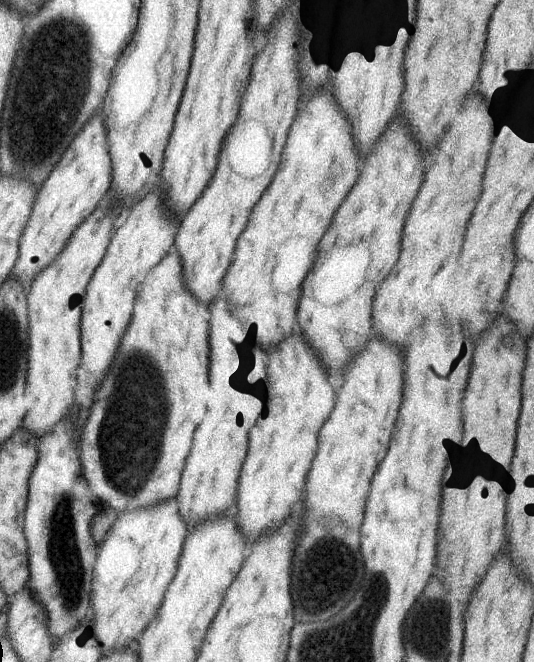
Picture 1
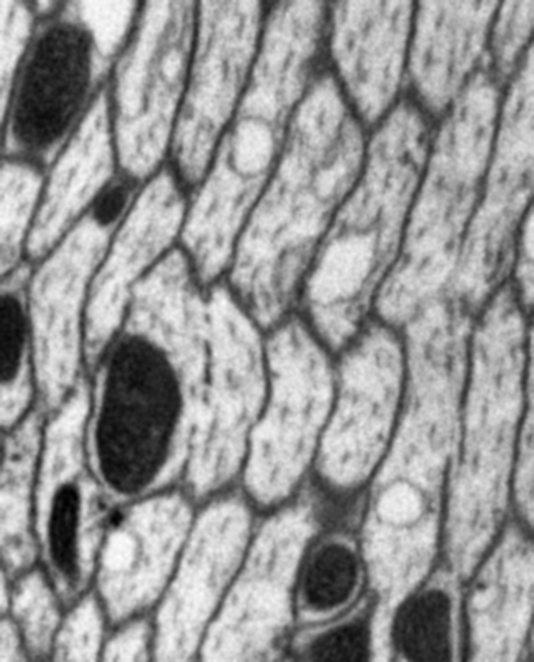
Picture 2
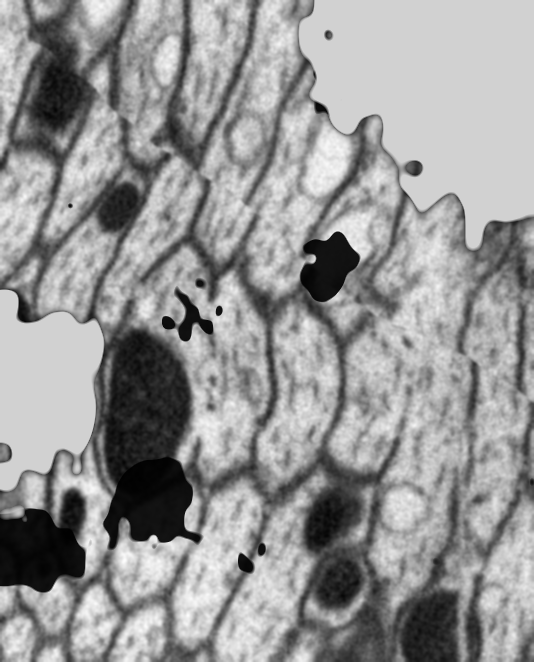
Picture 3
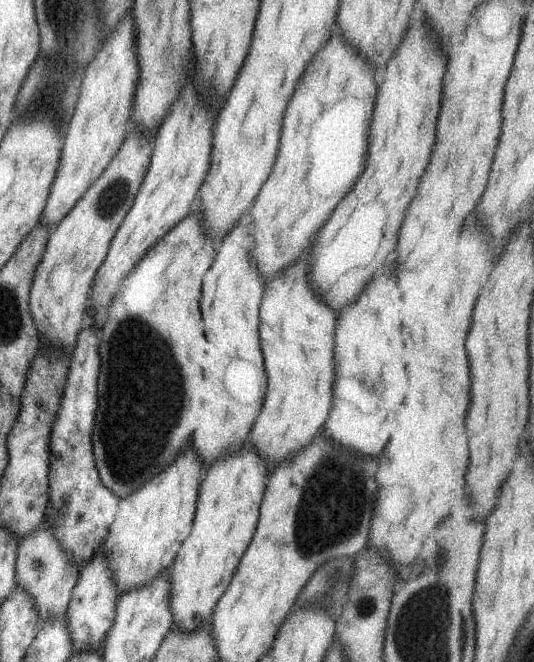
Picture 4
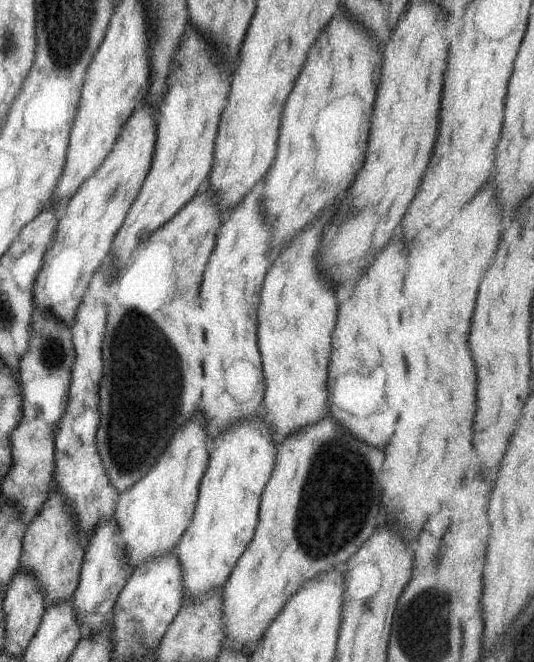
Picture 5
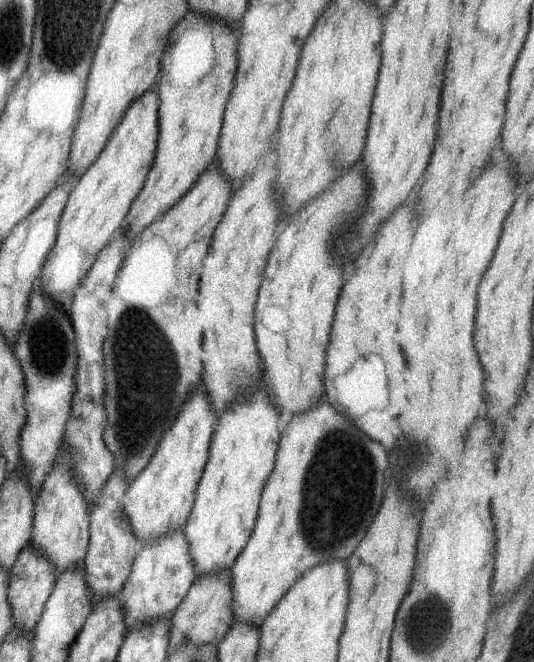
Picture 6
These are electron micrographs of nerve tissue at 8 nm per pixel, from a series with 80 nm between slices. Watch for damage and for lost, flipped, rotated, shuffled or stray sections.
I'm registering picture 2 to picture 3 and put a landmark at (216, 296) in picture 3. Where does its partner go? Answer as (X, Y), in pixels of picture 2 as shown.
(209, 292)

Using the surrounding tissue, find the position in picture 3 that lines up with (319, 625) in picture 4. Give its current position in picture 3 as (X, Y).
(326, 629)

